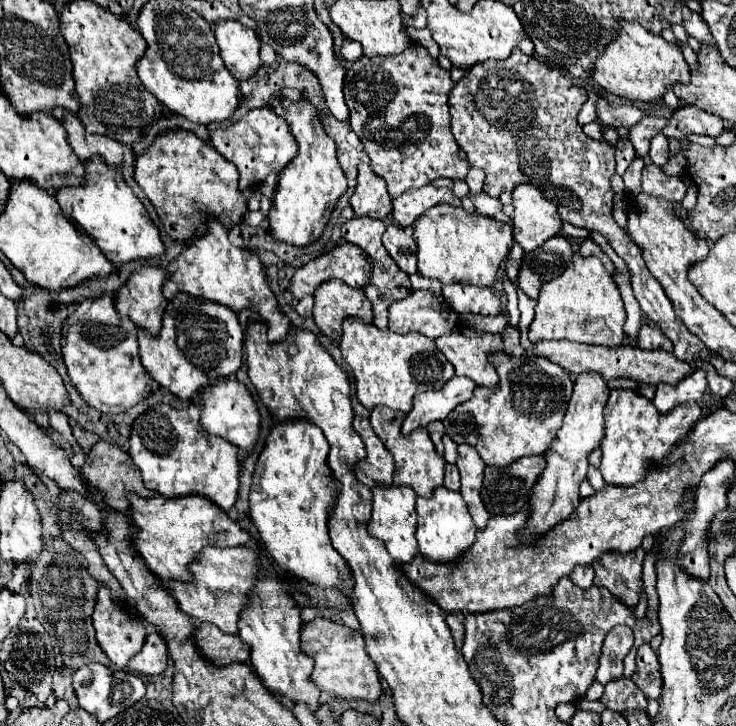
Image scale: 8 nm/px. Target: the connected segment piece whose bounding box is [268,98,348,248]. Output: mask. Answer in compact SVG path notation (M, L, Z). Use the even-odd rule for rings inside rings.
M286 98L280 102L280 108L282 108L282 116L290 124L290 130L300 150L298 156L278 176L278 188L274 194L272 208L268 212L268 222L270 222L268 232L276 240L304 248L322 236L330 220L330 214L336 208L338 198L346 192L348 184L336 160L336 144L322 130L318 112L310 108L310 104L308 106L294 104Z

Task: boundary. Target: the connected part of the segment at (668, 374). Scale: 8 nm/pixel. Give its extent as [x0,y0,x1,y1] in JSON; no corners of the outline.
[504,326,696,386]

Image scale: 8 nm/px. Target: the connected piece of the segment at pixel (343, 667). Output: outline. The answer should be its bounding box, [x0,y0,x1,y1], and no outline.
[300,618,382,702]

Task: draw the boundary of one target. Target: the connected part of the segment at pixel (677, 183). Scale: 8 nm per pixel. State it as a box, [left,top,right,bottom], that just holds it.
[642,166,686,202]

